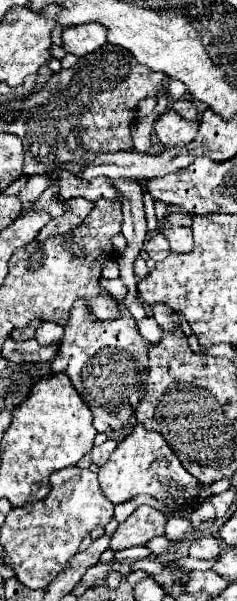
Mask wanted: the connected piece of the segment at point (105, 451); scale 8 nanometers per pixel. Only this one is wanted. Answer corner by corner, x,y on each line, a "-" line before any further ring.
107,438
107,442
105,444
101,444
101,446
95,446
93,450
91,450
91,458
93,458
93,464
97,464
97,466
103,466
107,460
109,460
109,456
113,454
113,450
117,448
117,442
115,440
111,440
111,438

